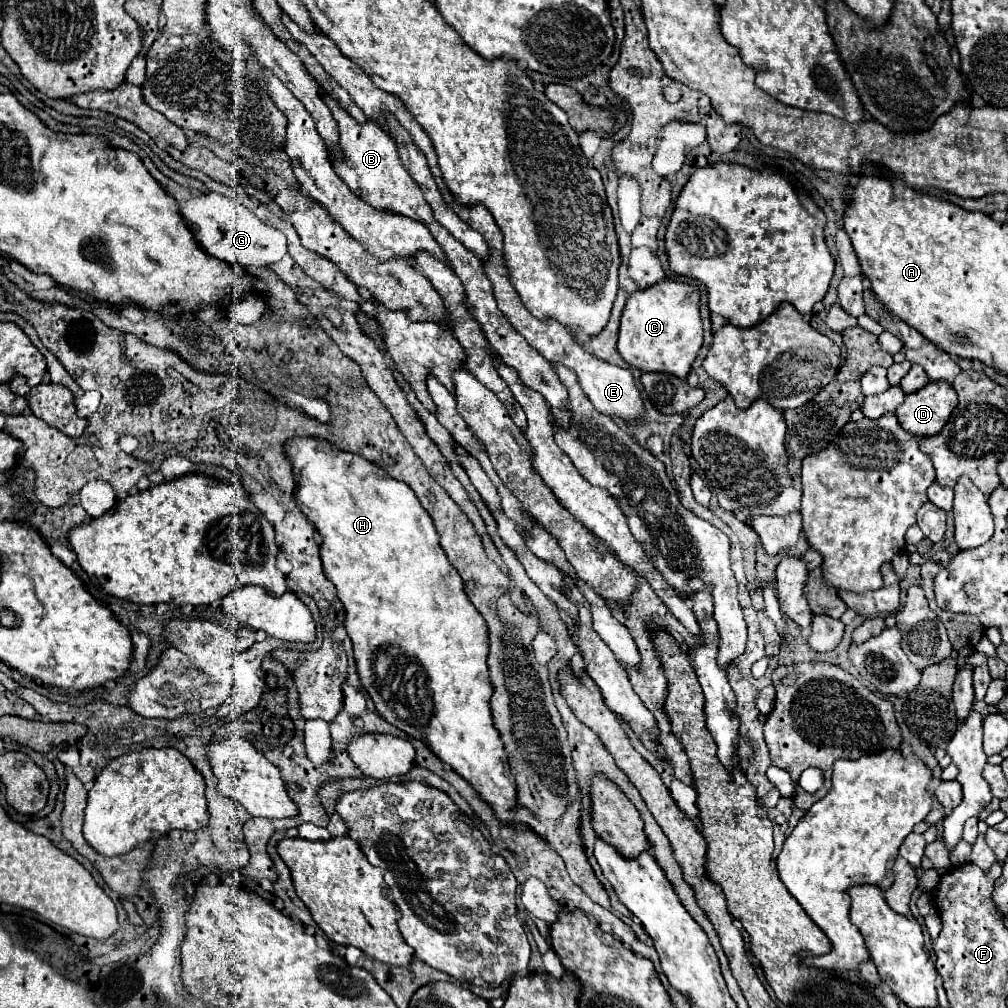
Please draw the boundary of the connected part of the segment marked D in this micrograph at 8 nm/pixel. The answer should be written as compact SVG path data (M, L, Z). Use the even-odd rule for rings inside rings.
M930 381L920 391L906 395L904 403L896 409L896 417L904 431L928 437L942 431L956 405L958 395L950 383Z

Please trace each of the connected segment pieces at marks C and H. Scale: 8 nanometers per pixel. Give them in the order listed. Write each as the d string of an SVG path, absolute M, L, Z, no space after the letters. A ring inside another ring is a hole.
M668 279L632 293L620 321L618 353L622 355L622 359L628 365L638 367L640 371L672 373L680 379L686 379L702 347L702 323L698 303L700 293L696 287Z
M294 437L292 441L288 441L284 445L284 455L292 463L292 471L294 471L294 479L296 479L296 501L298 501L296 505L300 507L300 511L308 517L308 521L320 533L320 539L322 539L320 541L320 555L322 555L324 575L334 583L338 599L344 605L344 611L346 611L344 627L346 627L346 631L352 639L352 645L354 645L354 659L356 659L356 669L358 669L358 675L360 675L360 683L366 689L366 693L370 695L370 699L374 701L376 711L388 723L402 729L406 735L424 741L434 751L434 755L440 757L440 761L444 761L458 775L462 775L480 793L480 797L486 803L492 805L492 809L496 811L496 817L500 817L504 823L514 821L512 809L516 809L516 785L514 785L514 777L512 777L510 767L508 767L508 757L506 757L504 745L500 741L498 731L492 725L492 715L490 715L490 705L488 705L490 695L492 695L492 685L490 685L490 679L488 679L488 665L486 665L488 627L486 627L484 617L476 611L476 607L472 607L468 595L464 593L464 581L462 581L460 573L448 563L448 557L444 555L444 549L440 547L438 531L434 527L432 517L428 515L428 511L424 507L420 507L420 501L416 499L414 491L406 483L392 479L390 475L386 475L384 469L380 469L372 461L368 461L360 455L338 449L328 439L322 439L322 437Z

